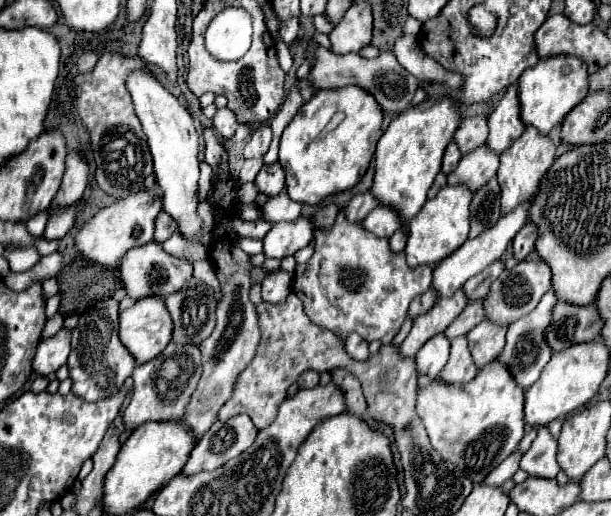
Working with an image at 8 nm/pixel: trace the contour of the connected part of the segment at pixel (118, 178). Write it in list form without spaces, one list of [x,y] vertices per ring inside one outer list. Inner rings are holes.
[[[106,52],[98,56],[94,70],[78,74],[74,78],[78,114],[90,134],[90,146],[98,166],[96,180],[98,186],[114,198],[124,198],[142,190],[144,178],[152,174],[152,154],[146,144],[146,134],[142,132],[132,98],[126,90],[126,76],[132,70],[150,72],[146,62],[138,58],[126,58],[122,54]]]

